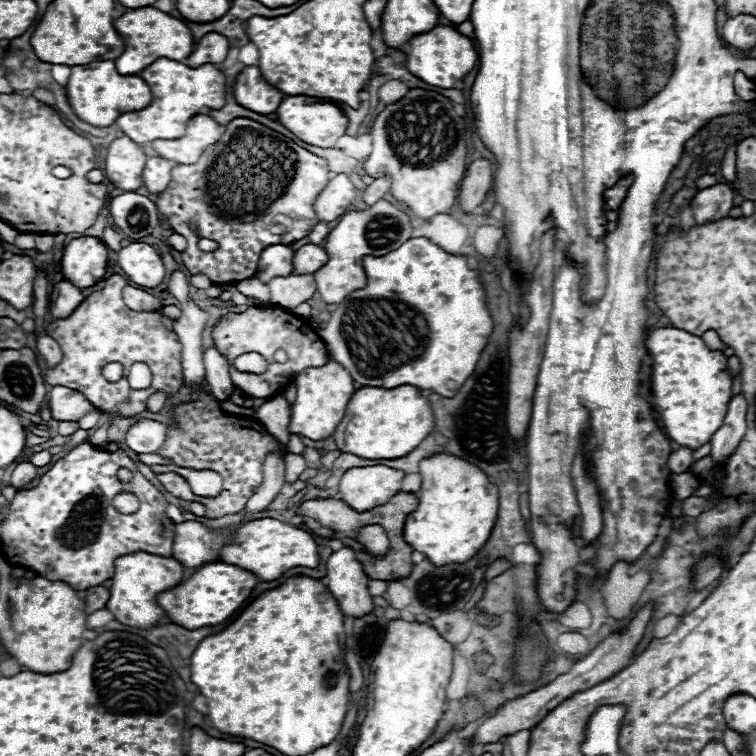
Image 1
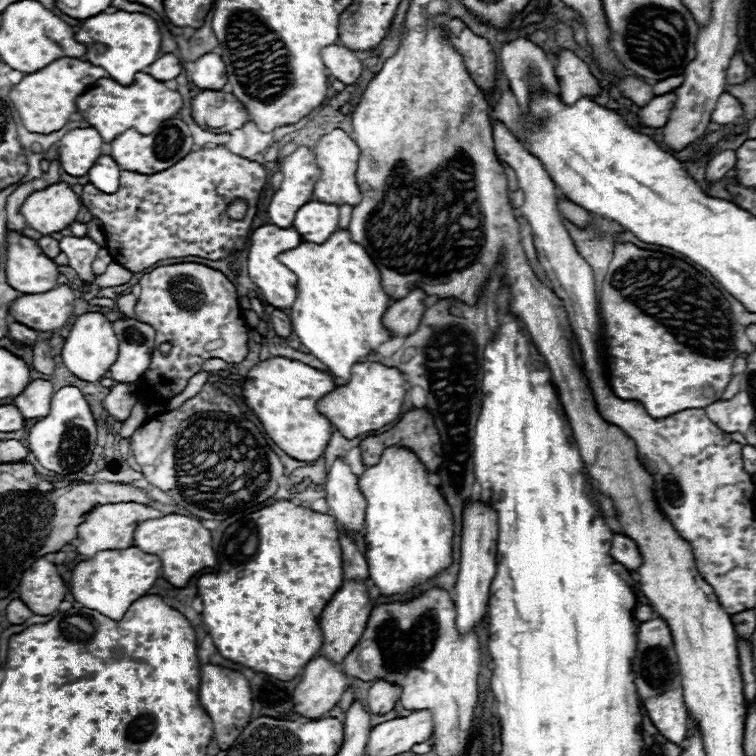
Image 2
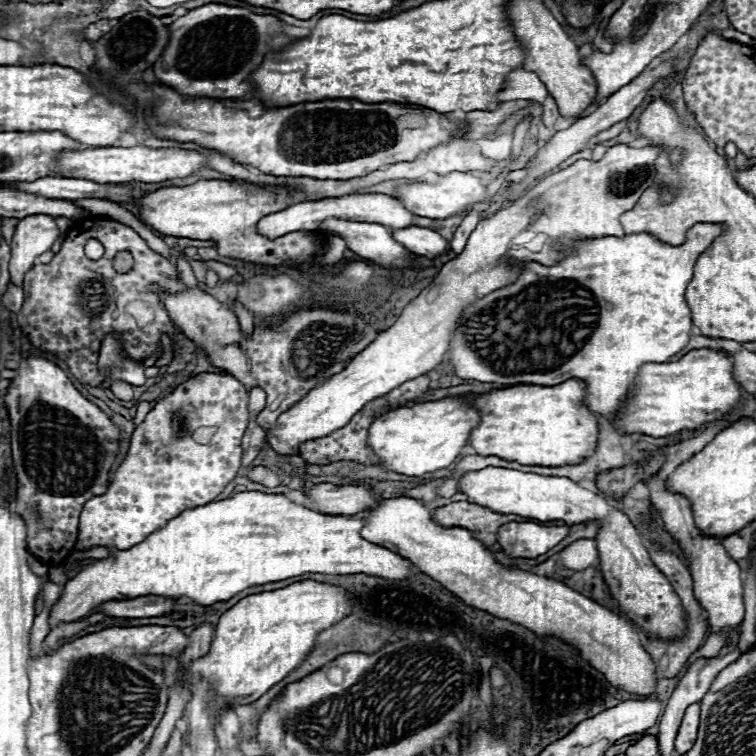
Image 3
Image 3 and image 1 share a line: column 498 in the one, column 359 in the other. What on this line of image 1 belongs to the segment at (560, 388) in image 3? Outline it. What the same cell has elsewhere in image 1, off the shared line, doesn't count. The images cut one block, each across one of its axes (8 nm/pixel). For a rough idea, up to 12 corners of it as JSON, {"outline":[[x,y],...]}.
{"outline":[[416,386],[352,394],[332,440],[366,460],[410,454],[434,428]]}

